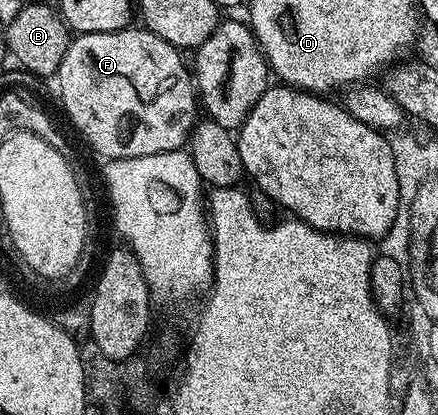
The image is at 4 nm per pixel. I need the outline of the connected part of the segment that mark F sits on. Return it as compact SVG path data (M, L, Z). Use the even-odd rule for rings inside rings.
M134 29L77 35L68 52L64 52L64 60L60 60L56 75L58 94L71 124L102 160L143 158L183 149L196 125L194 113L200 110L196 101L196 83L187 59L186 62L182 59L185 58L183 51L168 44L168 40L160 40L160 36L151 30Z

